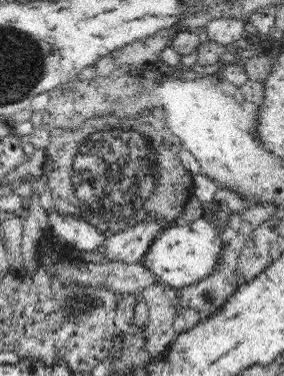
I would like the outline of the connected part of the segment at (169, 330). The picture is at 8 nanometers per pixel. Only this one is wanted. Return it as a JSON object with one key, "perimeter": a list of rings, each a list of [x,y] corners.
{"perimeter":[[[156,283],[140,290],[140,294],[146,301],[150,313],[150,320],[144,327],[146,350],[153,359],[162,358],[177,339],[176,332],[172,326],[174,315],[177,313],[176,289],[168,285]]]}

